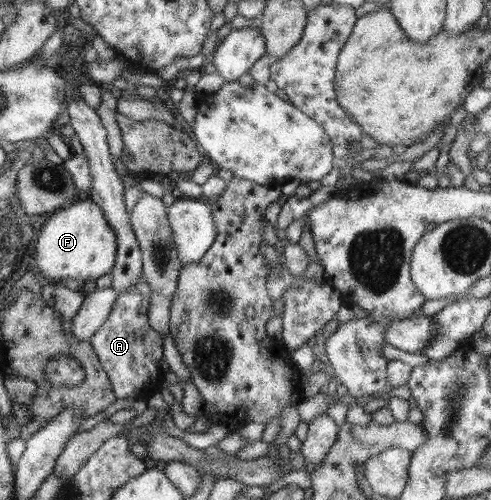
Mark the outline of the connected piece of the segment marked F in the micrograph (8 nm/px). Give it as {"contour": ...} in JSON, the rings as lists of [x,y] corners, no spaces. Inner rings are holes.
{"contour":[[[89,196],[49,215],[41,227],[35,248],[33,271],[40,281],[59,283],[62,279],[97,280],[115,266],[117,236],[103,210]]]}

